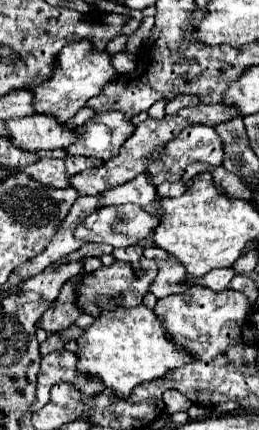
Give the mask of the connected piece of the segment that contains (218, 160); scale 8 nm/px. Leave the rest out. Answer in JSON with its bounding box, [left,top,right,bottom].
[148,125,222,185]

